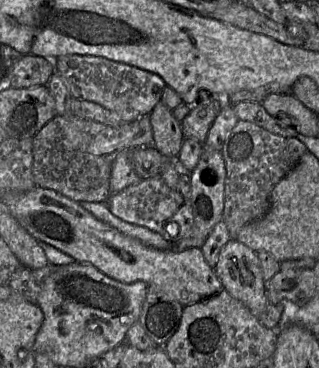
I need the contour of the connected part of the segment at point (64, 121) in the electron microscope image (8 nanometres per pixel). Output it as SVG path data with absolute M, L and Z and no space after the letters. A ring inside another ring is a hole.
M75 115L55 116L32 138L32 174L37 186L54 190L76 202L106 202L116 156L124 150L151 146L153 130L149 115L115 128Z

